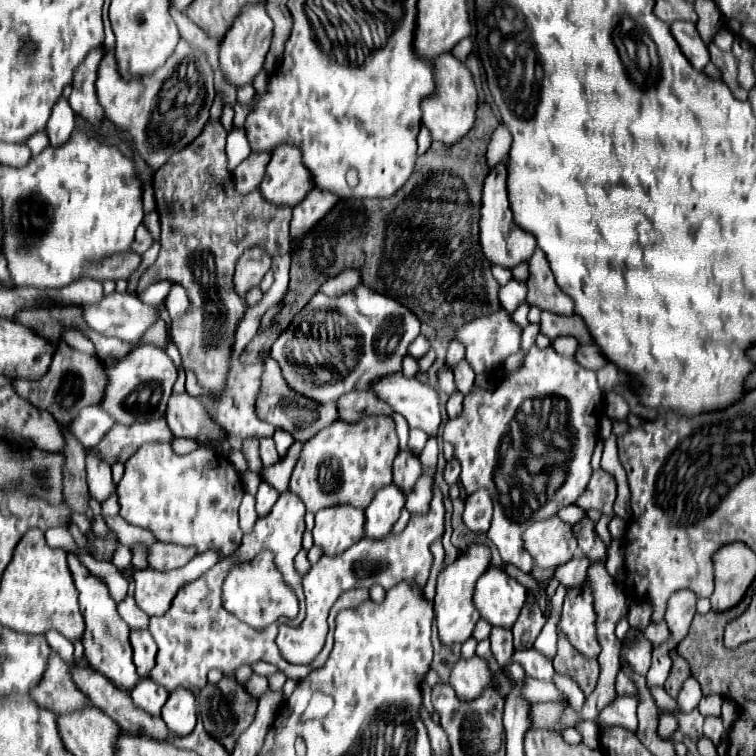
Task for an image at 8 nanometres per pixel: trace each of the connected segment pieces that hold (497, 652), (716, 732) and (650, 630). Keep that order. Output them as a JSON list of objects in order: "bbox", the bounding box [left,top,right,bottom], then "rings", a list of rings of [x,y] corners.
[{"bbox":[490,628,514,668],"rings":[[[492,628],[490,642],[492,642],[492,654],[494,654],[498,666],[500,668],[508,666],[512,654],[514,654],[514,648],[512,648],[512,632],[506,630],[506,628]]]},{"bbox":[703,716,724,744],"rings":[[[707,716],[704,719],[703,735],[710,738],[714,744],[720,742],[722,732],[724,732],[724,726],[722,720],[720,720],[720,716]]]},{"bbox":[642,620,670,646],"rings":[[[662,620],[662,622],[652,622],[652,624],[648,624],[648,626],[642,630],[642,634],[644,634],[646,640],[652,642],[652,646],[660,646],[662,642],[666,642],[666,640],[670,638],[670,630],[668,630],[668,626],[666,626],[664,620]]]}]

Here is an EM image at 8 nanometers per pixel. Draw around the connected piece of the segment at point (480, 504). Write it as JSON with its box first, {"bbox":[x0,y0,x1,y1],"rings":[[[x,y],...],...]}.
{"bbox":[464,490,492,532],"rings":[[[476,490],[466,498],[464,524],[474,532],[488,532],[492,518],[492,500],[486,490]]]}

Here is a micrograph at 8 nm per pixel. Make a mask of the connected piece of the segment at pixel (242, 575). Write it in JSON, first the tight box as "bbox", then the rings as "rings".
{"bbox":[222,552,298,630],"rings":[[[270,552],[258,554],[256,558],[234,568],[228,574],[226,584],[222,588],[222,604],[238,620],[242,620],[242,622],[246,622],[258,630],[266,628],[268,624],[272,624],[280,616],[294,618],[298,614],[298,600],[296,600],[292,588],[284,584],[282,574],[276,570],[274,556]]]}

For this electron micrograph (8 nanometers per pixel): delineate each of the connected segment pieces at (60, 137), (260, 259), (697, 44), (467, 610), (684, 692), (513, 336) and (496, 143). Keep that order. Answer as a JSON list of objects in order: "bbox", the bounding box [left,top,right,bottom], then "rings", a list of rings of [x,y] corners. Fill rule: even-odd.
[{"bbox":[46,97,75,146],"rings":[[[61,97],[52,110],[52,116],[46,126],[46,134],[50,140],[50,146],[64,144],[75,129],[75,114],[67,99]]]},{"bbox":[234,248,272,298],"rings":[[[250,248],[240,256],[234,272],[234,290],[240,294],[240,298],[262,282],[264,274],[270,270],[270,262],[272,258],[262,248]]]},{"bbox":[670,22,710,72],"rings":[[[674,22],[670,26],[672,36],[676,38],[676,42],[680,44],[684,56],[688,58],[688,62],[702,72],[706,68],[706,64],[710,62],[710,52],[708,52],[708,44],[702,42],[702,38],[698,36],[696,24],[690,22]]]},{"bbox":[434,544,490,646],"rings":[[[472,544],[466,552],[458,556],[456,562],[448,564],[444,572],[438,576],[436,584],[436,596],[434,596],[434,612],[436,612],[436,626],[438,636],[444,646],[462,644],[472,636],[474,624],[478,622],[480,614],[472,604],[472,592],[474,584],[480,578],[480,574],[490,566],[490,548],[484,544]]]},{"bbox":[676,678,704,712],"rings":[[[688,678],[688,680],[684,682],[678,698],[676,698],[680,712],[692,712],[692,710],[698,706],[698,702],[702,700],[702,696],[704,696],[704,694],[702,694],[700,684],[698,684],[694,678]]]},{"bbox":[454,308,522,374],"rings":[[[502,308],[498,312],[472,318],[470,322],[462,324],[460,328],[456,328],[454,334],[456,334],[456,340],[460,344],[464,344],[464,348],[466,348],[466,360],[468,360],[470,368],[476,374],[484,374],[484,372],[490,374],[490,372],[500,370],[504,366],[504,360],[510,354],[518,352],[520,344],[522,344],[522,328],[512,320],[510,312],[506,312]]]},{"bbox":[486,126,512,168],"rings":[[[498,126],[490,138],[488,152],[486,152],[486,162],[490,168],[494,168],[498,162],[504,162],[508,158],[510,144],[512,144],[510,132],[504,126]]]}]

